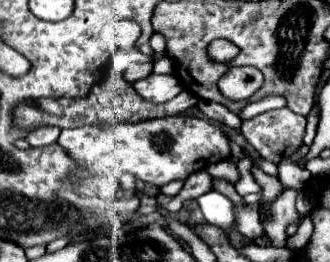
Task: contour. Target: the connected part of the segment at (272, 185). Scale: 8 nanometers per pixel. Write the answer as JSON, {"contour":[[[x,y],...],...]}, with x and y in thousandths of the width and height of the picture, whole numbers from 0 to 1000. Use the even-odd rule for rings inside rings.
{"contour":[[[767,634],[767,672],[773,672],[779,702],[797,718],[797,725],[791,725],[791,771],[815,779],[815,763],[833,763],[833,756],[858,733],[852,695],[845,695],[833,672],[815,672],[815,664],[791,656],[779,634]]]}

